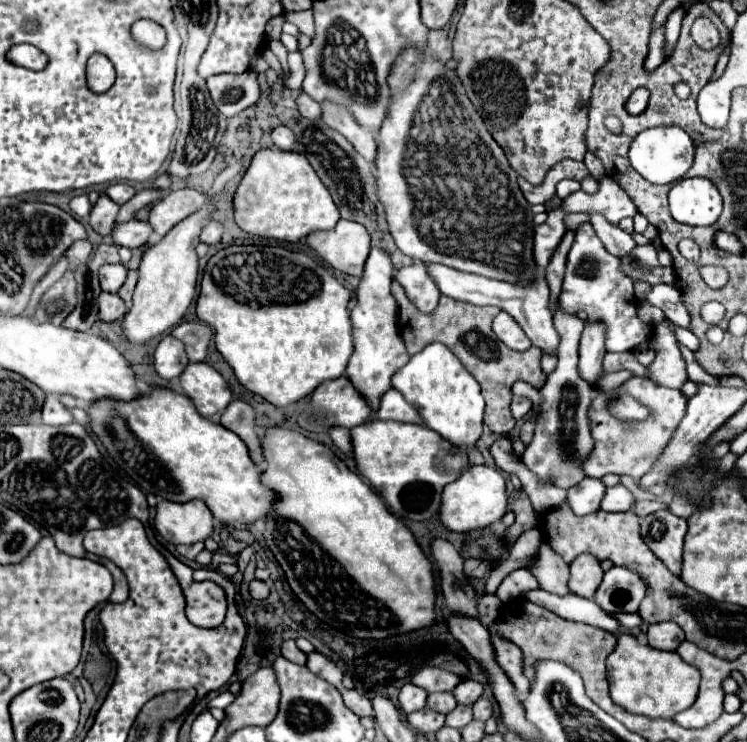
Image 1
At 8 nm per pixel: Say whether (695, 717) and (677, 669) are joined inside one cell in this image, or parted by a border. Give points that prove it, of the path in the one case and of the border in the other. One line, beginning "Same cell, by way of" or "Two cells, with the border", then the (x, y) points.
Two cells, with the border (674, 720), (679, 713), (691, 708), (691, 705), (693, 705), (698, 697), (700, 685), (699, 670), (683, 661), (676, 651)

